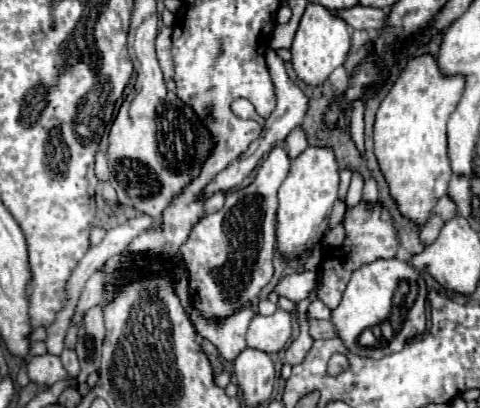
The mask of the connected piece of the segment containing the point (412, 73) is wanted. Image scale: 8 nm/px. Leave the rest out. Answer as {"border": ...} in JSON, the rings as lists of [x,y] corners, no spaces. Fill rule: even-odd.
{"border":[[[424,53],[406,63],[376,111],[374,153],[400,213],[418,225],[426,223],[438,199],[448,191],[452,173],[446,123],[462,97],[464,85],[464,75],[444,75],[436,57]]]}

